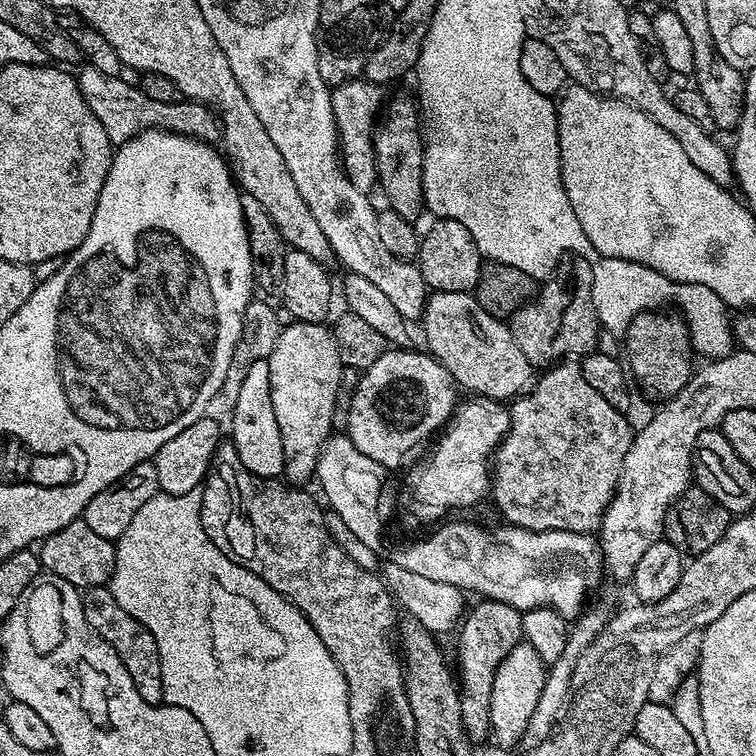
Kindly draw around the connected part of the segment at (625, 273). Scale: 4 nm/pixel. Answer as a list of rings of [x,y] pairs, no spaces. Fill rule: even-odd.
[[[610,256],[603,257],[604,276],[608,281],[599,285],[598,291],[593,295],[594,310],[600,320],[601,329],[605,333],[617,332],[623,334],[628,331],[630,322],[638,318],[638,314],[649,310],[660,310],[665,307],[667,300],[673,300],[677,304],[679,315],[688,323],[688,333],[692,339],[692,347],[700,352],[709,361],[721,360],[734,350],[734,337],[732,335],[732,320],[729,309],[710,290],[710,286],[701,284],[678,284],[676,281],[666,278],[658,270],[642,266],[638,262],[619,260]]]

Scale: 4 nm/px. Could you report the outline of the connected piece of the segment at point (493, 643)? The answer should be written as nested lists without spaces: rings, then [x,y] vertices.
[[[481,599],[467,609],[462,623],[459,625],[460,649],[456,656],[460,659],[458,664],[458,691],[460,693],[460,706],[462,708],[462,722],[468,729],[468,735],[487,737],[491,726],[491,691],[494,685],[494,676],[502,660],[510,650],[524,640],[522,630],[522,613],[514,606],[498,600]]]

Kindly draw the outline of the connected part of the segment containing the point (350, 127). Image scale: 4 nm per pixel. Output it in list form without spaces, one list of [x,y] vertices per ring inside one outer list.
[[[363,78],[347,80],[345,84],[335,85],[331,89],[336,139],[340,145],[340,166],[346,174],[346,178],[350,178],[350,182],[354,182],[354,186],[358,186],[358,190],[362,190],[366,194],[371,193],[371,188],[375,189],[378,184],[372,137],[374,121],[382,108],[380,92],[381,89],[377,85],[371,84],[369,80]]]

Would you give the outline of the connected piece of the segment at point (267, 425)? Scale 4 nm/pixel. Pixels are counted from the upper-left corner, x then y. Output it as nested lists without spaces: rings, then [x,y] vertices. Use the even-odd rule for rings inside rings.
[[[267,360],[254,362],[254,366],[246,370],[242,390],[238,393],[238,406],[234,406],[234,414],[230,417],[231,424],[230,443],[238,450],[242,466],[259,476],[279,477],[284,471],[284,451],[282,434],[274,418],[274,402],[270,398],[270,366]]]

